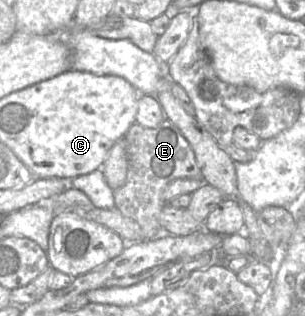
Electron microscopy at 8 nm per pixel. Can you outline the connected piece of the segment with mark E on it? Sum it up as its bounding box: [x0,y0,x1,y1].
[115,118,202,240]

